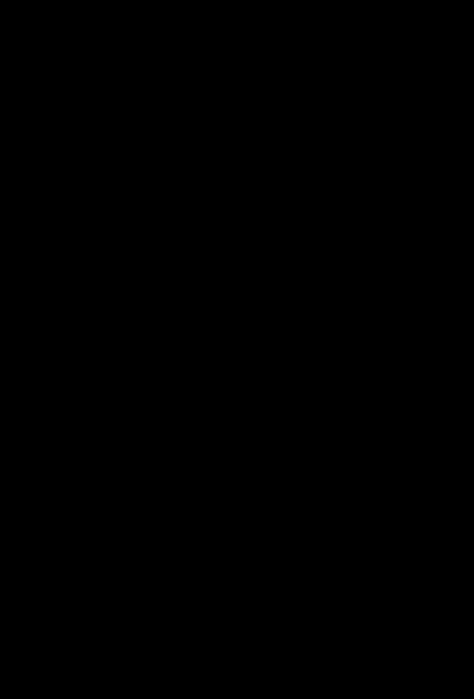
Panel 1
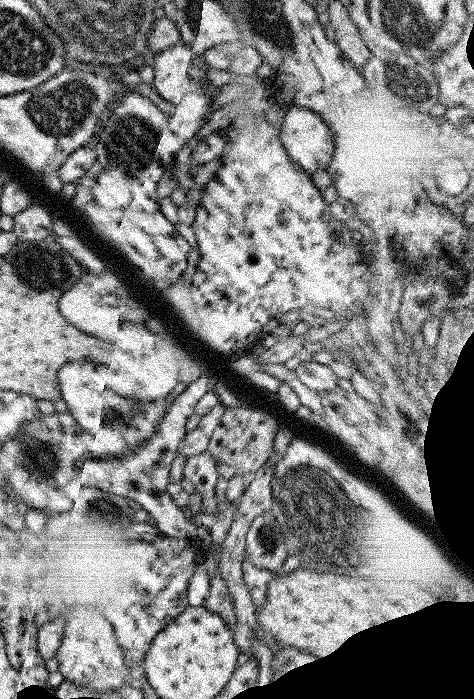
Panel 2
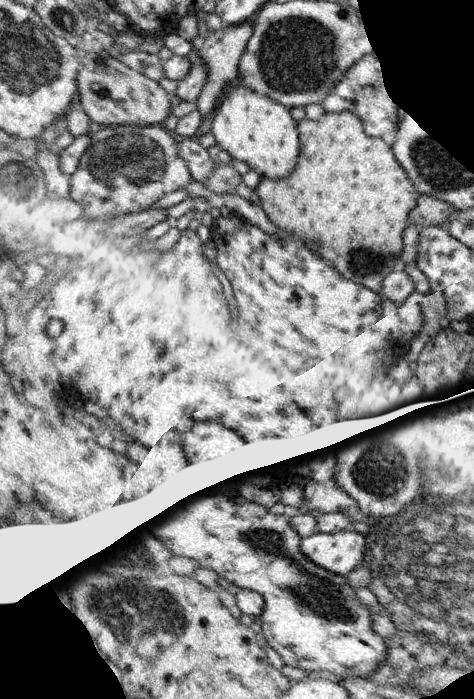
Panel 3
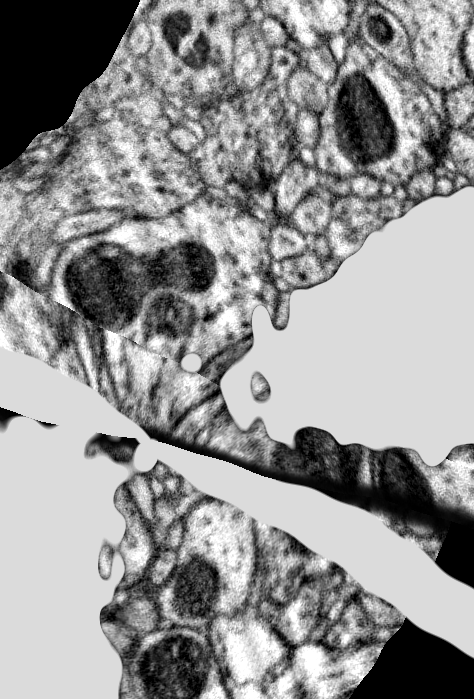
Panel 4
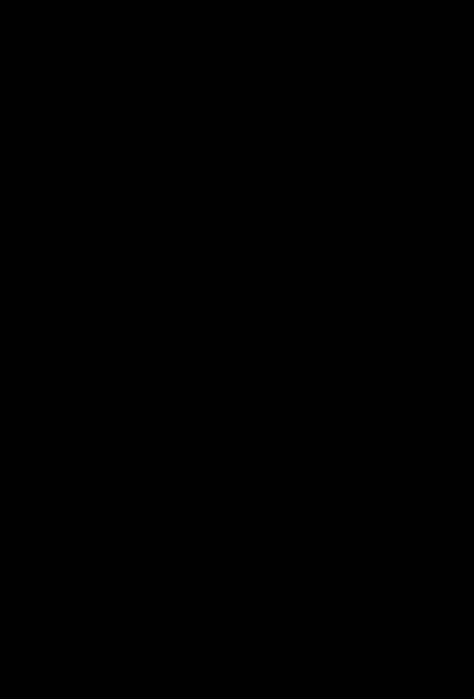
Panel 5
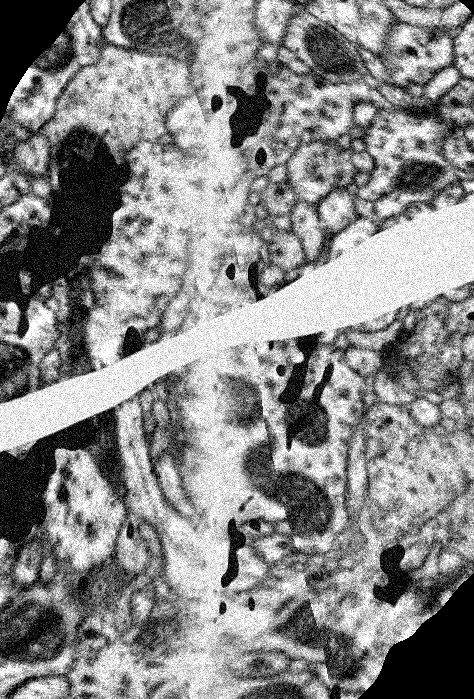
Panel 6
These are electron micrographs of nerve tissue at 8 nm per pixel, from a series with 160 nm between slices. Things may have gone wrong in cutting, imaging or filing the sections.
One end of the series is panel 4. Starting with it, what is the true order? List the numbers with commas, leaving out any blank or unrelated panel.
4, 6, 2, 3

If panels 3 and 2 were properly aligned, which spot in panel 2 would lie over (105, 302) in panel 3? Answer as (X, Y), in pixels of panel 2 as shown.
(305, 313)

